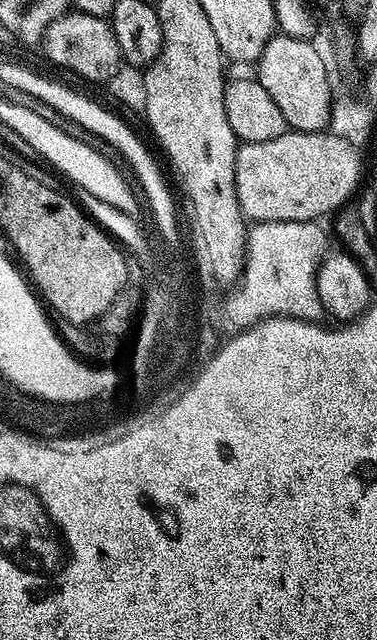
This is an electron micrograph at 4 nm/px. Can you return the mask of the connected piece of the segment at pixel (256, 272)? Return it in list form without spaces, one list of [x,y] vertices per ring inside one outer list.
[[[317,220],[312,221],[260,221],[257,222],[258,231],[256,233],[250,233],[254,236],[252,239],[252,245],[254,245],[254,253],[252,253],[252,259],[246,259],[246,262],[250,264],[248,269],[242,269],[242,275],[240,280],[233,286],[234,289],[231,293],[225,294],[224,301],[230,305],[230,317],[234,317],[234,321],[239,327],[247,329],[254,325],[259,319],[264,317],[296,317],[301,321],[313,321],[317,322],[319,318],[323,316],[322,304],[320,303],[320,295],[316,295],[316,271],[318,270],[318,264],[322,262],[324,254],[327,252],[328,246],[326,246],[326,233],[321,229]]]

